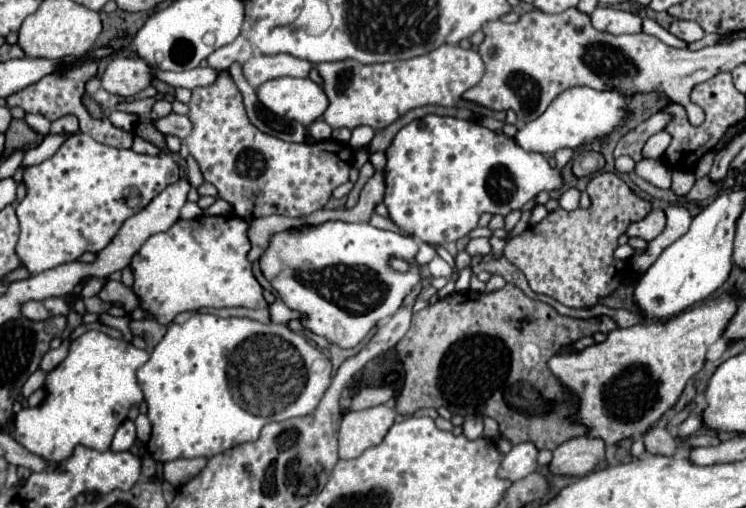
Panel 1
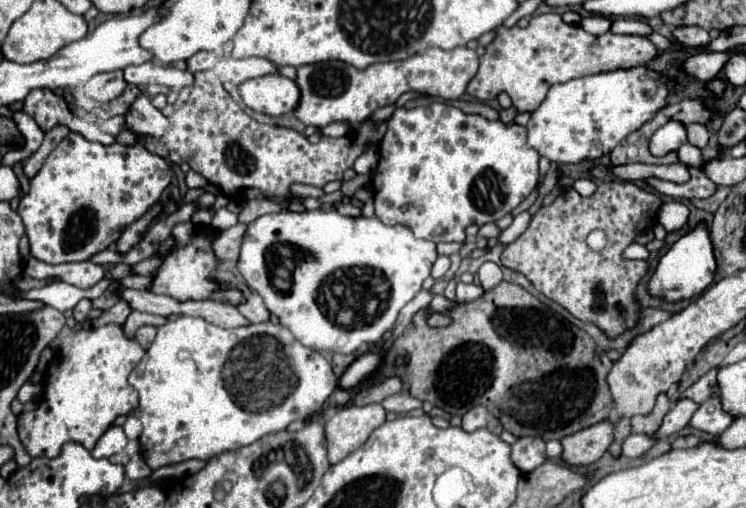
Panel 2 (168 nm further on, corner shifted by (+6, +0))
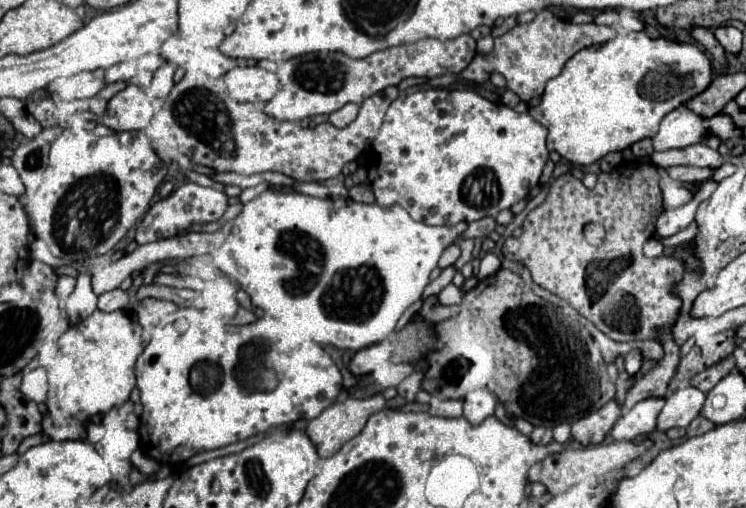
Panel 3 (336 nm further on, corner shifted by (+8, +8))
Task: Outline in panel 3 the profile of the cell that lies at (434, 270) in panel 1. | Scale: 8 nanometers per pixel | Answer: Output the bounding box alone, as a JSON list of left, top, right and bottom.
[438,244,460,268]

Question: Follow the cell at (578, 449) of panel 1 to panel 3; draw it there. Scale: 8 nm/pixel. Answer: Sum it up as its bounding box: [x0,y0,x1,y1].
[572,400,620,446]

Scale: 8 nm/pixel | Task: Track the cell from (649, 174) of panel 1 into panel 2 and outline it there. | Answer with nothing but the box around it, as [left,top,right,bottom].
[644,167,716,198]

